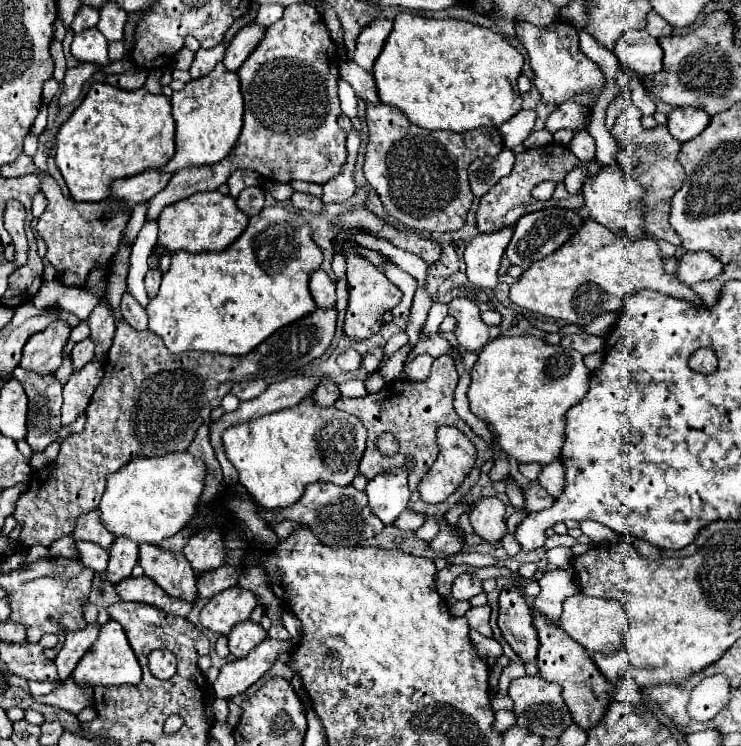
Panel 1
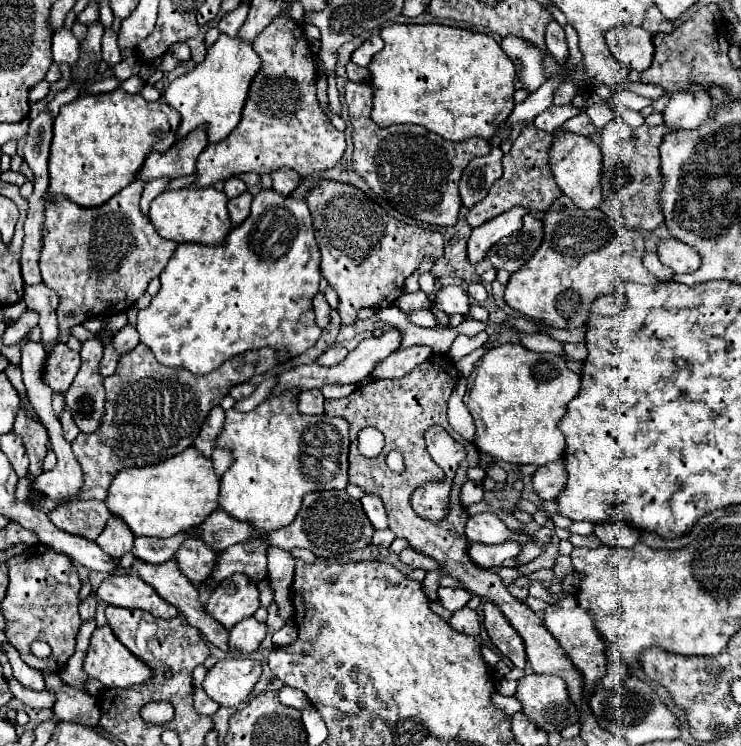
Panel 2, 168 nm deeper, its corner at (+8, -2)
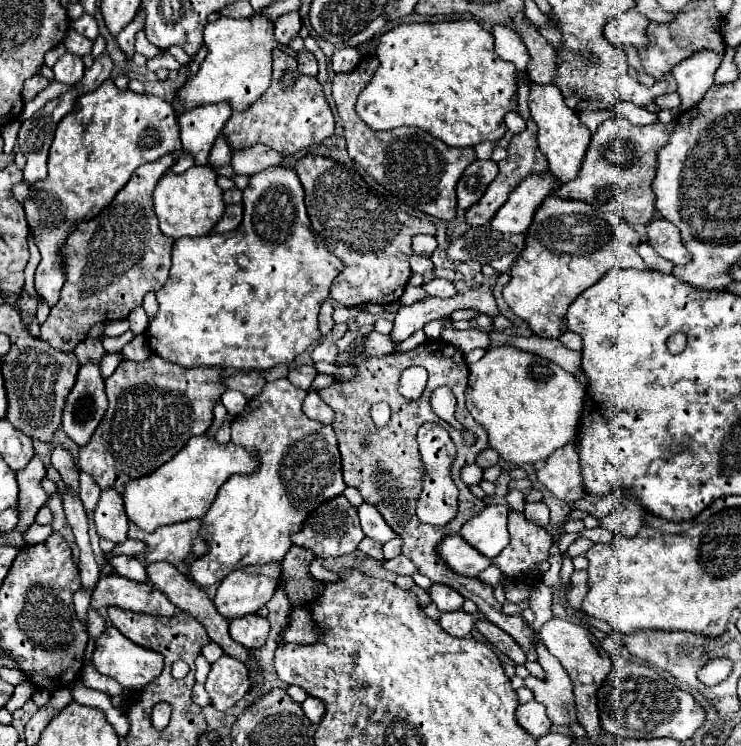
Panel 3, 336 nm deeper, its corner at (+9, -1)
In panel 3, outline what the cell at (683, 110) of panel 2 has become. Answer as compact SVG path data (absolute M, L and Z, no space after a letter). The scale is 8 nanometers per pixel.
M698 52L686 58L686 62L680 62L672 76L678 82L678 94L680 94L680 110L690 110L698 106L698 102L704 98L706 90L714 84L714 72L720 64L722 56L714 52Z

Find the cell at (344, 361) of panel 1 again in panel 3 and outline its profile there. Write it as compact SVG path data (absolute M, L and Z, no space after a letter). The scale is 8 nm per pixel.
M320 342L314 350L312 350L312 362L316 364L316 362L330 362L330 364L334 364L336 362L336 358L338 358L338 348L336 348L336 344L332 344L332 342Z

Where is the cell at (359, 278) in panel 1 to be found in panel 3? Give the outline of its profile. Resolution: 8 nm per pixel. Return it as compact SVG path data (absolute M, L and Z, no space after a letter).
M308 154L296 162L296 174L306 192L306 208L312 222L312 230L322 238L326 248L336 258L342 258L344 264L344 270L340 270L338 278L330 286L330 296L344 308L352 308L360 304L396 304L412 274L408 266L408 258L412 256L412 248L410 248L412 236L416 234L436 236L436 226L426 216L414 218L402 212L398 204L390 202L388 198L380 196L372 186L368 186L356 170L336 164L330 158Z

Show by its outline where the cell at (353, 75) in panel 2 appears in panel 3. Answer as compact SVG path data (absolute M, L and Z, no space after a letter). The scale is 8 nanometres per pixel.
M340 48L332 56L332 68L334 72L350 72L354 66L358 66L360 54L356 48Z

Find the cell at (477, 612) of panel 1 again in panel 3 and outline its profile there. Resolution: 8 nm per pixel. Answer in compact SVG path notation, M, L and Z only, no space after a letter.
M458 610L458 612L442 612L438 624L440 624L448 634L452 634L452 636L468 638L474 622L480 620L480 618L484 618L484 616L482 616L482 614L474 616L474 614L468 614L468 612L464 612L464 610Z

